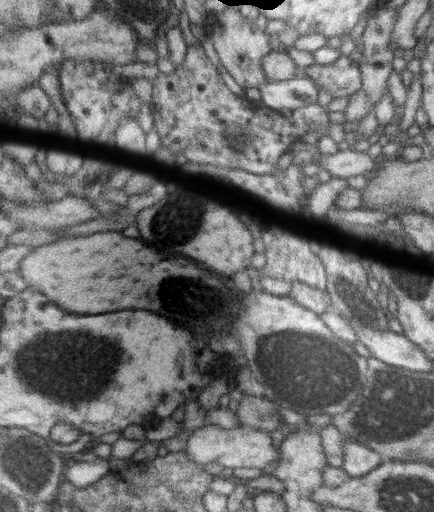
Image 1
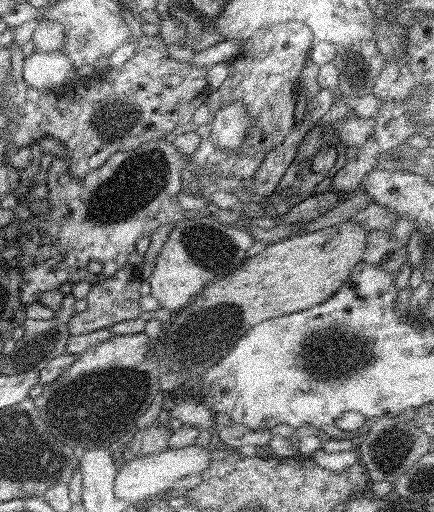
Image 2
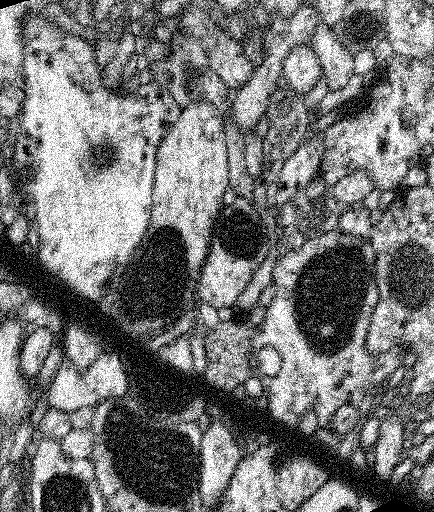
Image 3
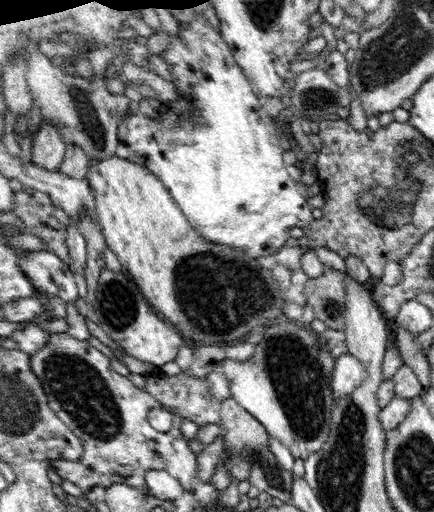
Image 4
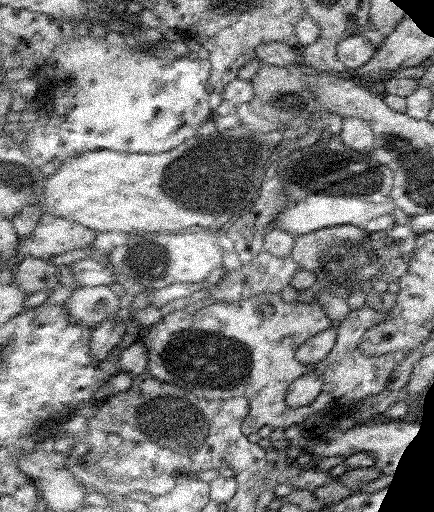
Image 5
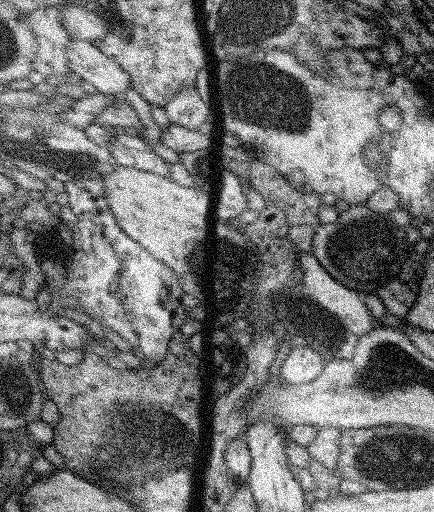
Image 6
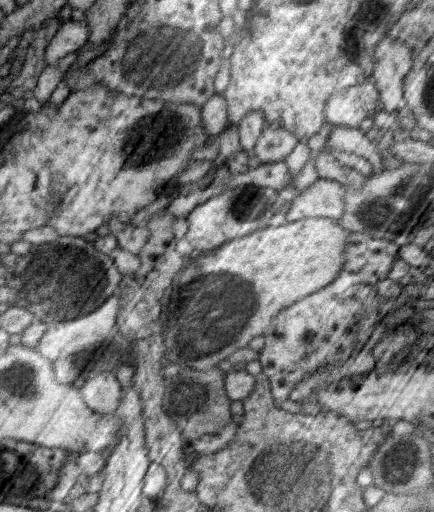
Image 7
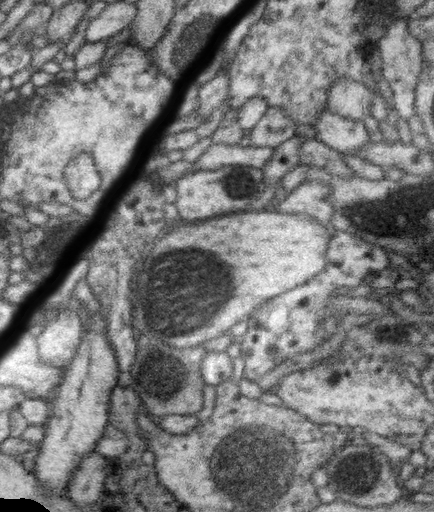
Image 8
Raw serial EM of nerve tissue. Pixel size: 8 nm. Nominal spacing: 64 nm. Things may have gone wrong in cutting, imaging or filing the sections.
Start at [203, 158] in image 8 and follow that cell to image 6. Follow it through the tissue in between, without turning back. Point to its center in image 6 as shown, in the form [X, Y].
[175, 138]

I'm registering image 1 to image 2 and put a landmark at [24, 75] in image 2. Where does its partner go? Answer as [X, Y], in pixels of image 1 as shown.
[314, 93]

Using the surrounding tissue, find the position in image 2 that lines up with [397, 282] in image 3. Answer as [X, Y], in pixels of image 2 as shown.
[116, 134]

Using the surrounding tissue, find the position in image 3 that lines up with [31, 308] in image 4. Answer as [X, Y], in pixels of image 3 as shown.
[333, 198]

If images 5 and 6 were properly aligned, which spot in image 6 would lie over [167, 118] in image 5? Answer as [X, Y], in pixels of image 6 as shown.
[151, 295]

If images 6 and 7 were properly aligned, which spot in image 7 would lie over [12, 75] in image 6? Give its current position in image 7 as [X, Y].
[433, 125]

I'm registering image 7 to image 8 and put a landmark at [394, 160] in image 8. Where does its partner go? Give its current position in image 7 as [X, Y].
[388, 152]

